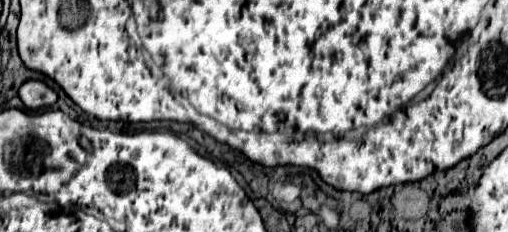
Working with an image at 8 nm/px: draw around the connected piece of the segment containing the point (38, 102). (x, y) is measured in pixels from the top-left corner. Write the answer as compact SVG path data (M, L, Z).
M27 80L19 88L19 98L29 110L37 110L37 108L51 106L57 102L57 94L41 80Z

